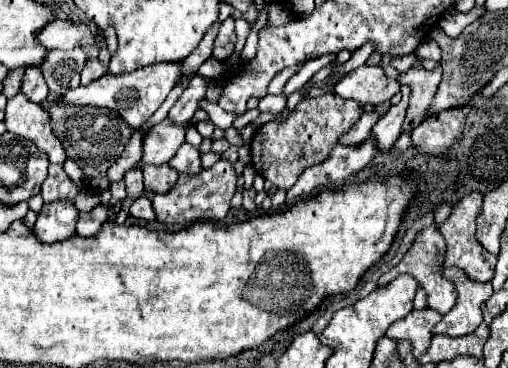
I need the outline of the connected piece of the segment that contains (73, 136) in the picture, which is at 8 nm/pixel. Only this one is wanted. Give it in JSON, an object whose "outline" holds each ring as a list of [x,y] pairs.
{"outline":[[[49,94],[41,102],[43,110],[51,116],[53,134],[65,146],[67,158],[75,160],[87,174],[89,190],[101,194],[109,188],[109,182],[105,178],[107,168],[111,166],[111,162],[117,158],[117,154],[129,142],[131,130],[129,130],[129,126],[125,126],[125,122],[121,122],[121,116],[111,110],[97,108],[97,106],[59,106],[57,104],[59,98],[61,96],[57,96],[57,94]]]}

